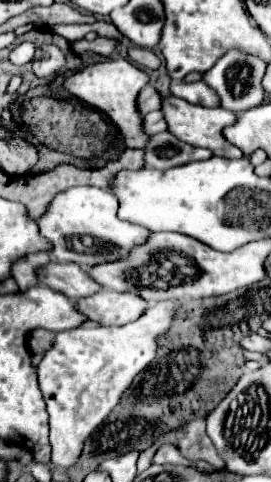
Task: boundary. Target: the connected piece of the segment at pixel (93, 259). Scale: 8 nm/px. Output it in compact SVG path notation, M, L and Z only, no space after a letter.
M70 187L62 193L58 193L50 201L50 205L46 207L46 213L40 219L36 219L36 223L38 223L40 235L52 243L52 249L48 251L52 255L52 259L56 259L56 261L68 259L68 261L74 261L78 265L82 263L82 267L92 267L94 263L106 261L108 253L76 253L74 249L68 247L70 237L90 235L94 239L100 239L106 245L112 245L116 249L116 253L124 253L132 245L142 243L142 239L146 239L146 235L150 235L150 231L146 231L144 227L138 227L138 225L132 225L132 223L118 219L116 213L118 213L118 201L106 189Z

